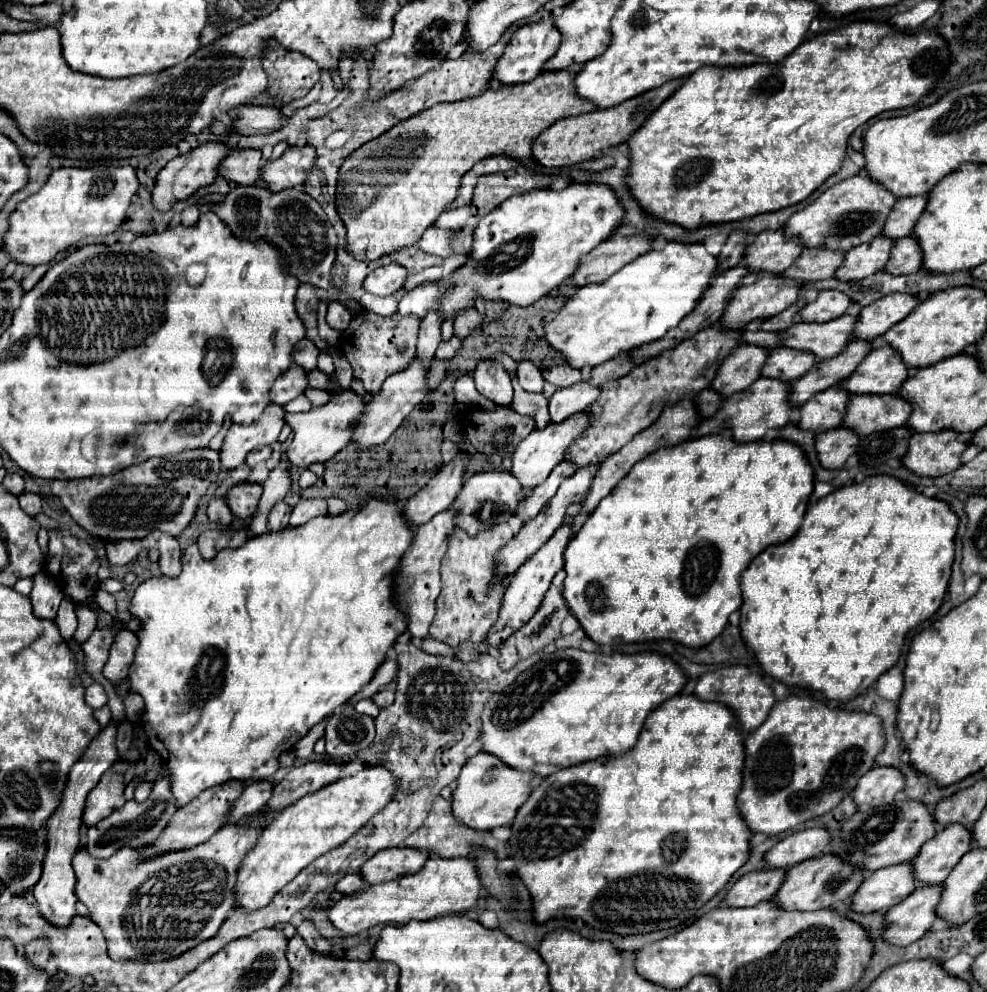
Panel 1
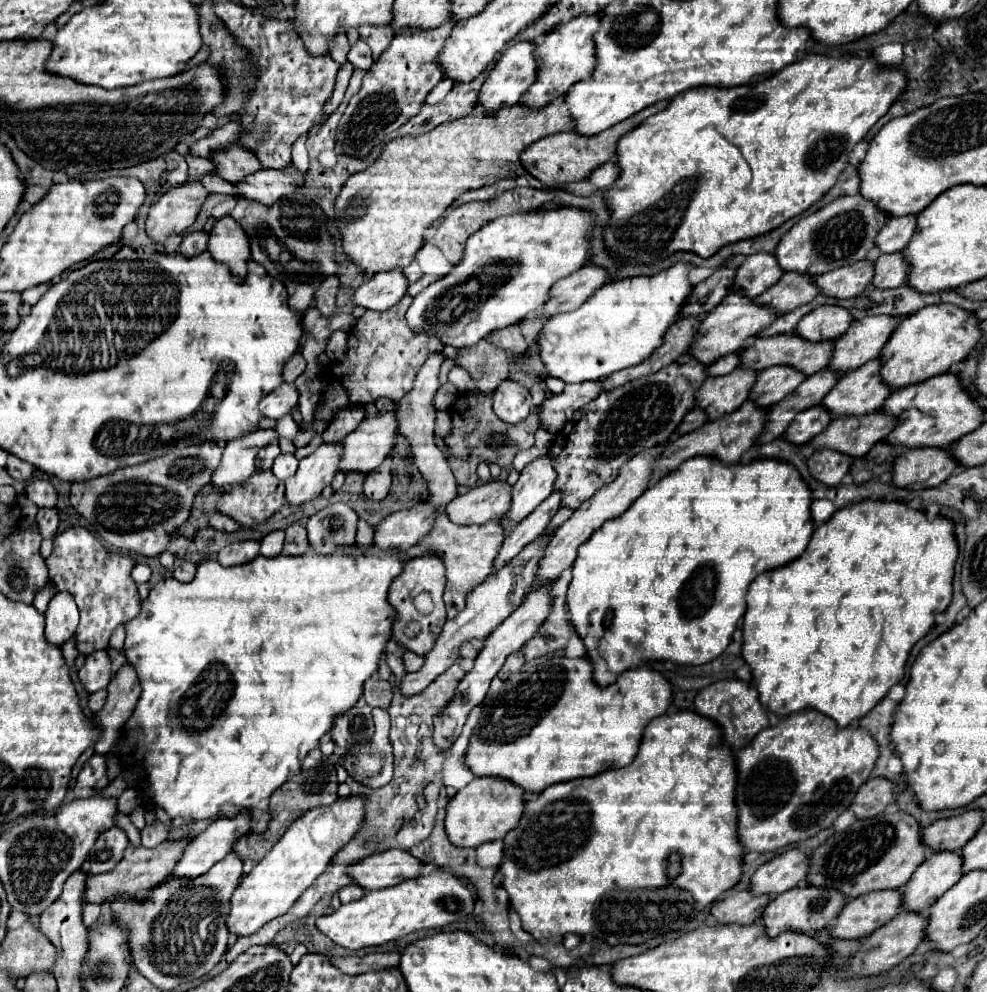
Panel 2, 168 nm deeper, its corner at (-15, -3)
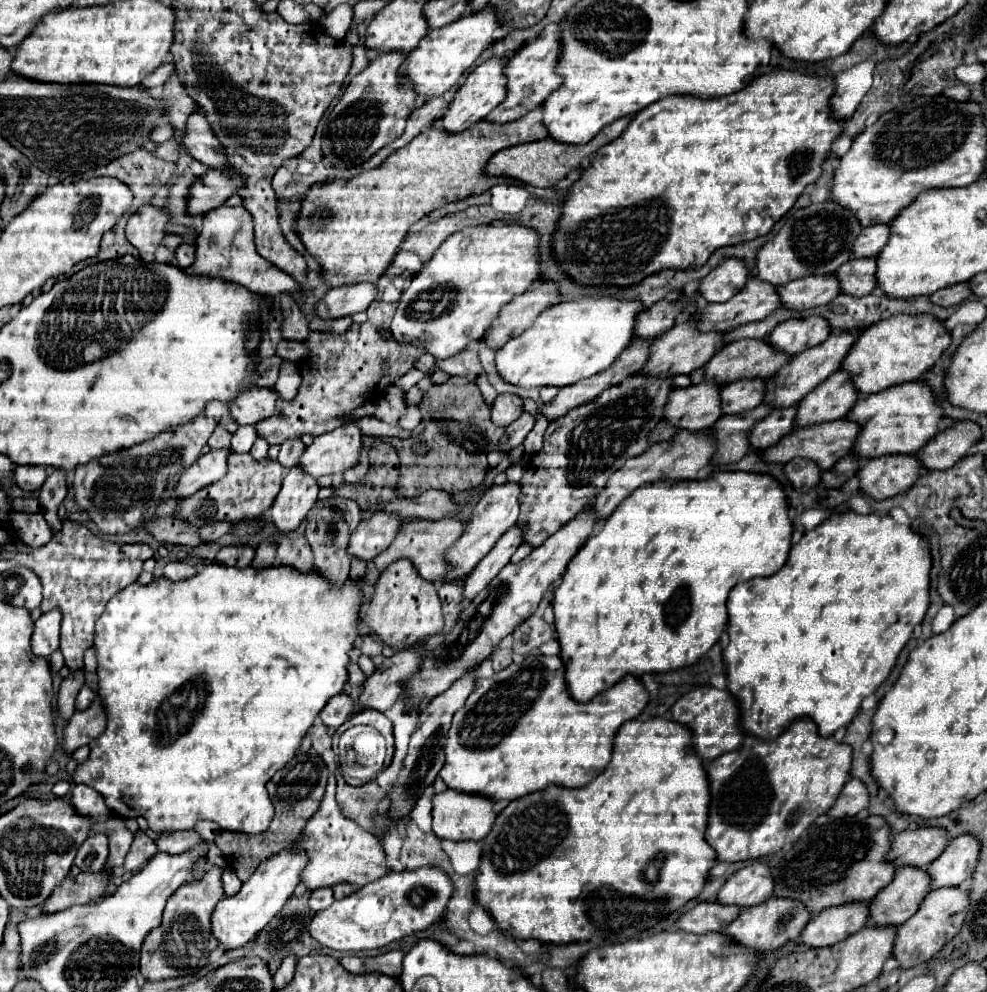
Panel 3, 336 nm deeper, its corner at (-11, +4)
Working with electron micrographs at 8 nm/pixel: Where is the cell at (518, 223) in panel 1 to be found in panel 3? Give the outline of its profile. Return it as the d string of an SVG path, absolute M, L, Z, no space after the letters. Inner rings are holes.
M496 221L484 223L476 227L464 227L462 231L450 235L434 257L418 271L406 291L400 295L400 303L396 315L392 319L392 335L398 341L406 343L420 343L432 353L436 359L452 357L466 349L468 343L474 339L482 339L488 331L492 321L496 321L500 309L512 301L514 295L524 293L532 285L536 285L540 277L540 233L532 227L510 223L510 221Z

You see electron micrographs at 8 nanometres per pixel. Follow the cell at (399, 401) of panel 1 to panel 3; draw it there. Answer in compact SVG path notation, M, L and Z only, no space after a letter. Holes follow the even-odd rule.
M346 423L330 433L314 437L314 443L306 447L298 465L314 475L344 473L360 463L364 433L356 423Z

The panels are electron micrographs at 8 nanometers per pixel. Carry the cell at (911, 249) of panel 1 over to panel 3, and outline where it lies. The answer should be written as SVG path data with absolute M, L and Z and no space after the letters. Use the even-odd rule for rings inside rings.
M874 257L852 259L836 271L836 277L840 279L842 293L850 293L854 297L870 295L878 287L876 259Z

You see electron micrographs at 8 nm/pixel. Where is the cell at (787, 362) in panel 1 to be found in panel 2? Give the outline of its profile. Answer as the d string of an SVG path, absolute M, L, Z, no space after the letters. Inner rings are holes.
M768 368L764 372L758 372L748 400L752 400L760 408L770 408L772 404L786 398L794 388L798 388L802 380L804 376L800 376L800 372L796 372L794 368Z

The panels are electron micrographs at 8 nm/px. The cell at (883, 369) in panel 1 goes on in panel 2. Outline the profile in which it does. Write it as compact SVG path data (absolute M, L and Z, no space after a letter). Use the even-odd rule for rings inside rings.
M872 360L838 378L820 404L832 418L862 416L880 410L890 392L880 380L880 360Z

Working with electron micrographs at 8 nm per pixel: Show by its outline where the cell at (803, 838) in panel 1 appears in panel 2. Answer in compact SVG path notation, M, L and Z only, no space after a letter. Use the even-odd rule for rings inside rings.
M788 850L772 858L752 874L750 892L754 896L768 894L772 898L798 886L798 882L804 880L804 864L808 864L808 856L800 850Z

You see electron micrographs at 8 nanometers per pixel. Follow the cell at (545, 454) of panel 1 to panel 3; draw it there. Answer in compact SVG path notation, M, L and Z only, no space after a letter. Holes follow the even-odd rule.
M506 481L504 485L492 485L474 507L464 535L448 549L448 561L452 565L448 577L458 579L460 575L470 573L478 565L478 561L494 547L494 543L518 521L520 515L518 509L520 509L520 483Z

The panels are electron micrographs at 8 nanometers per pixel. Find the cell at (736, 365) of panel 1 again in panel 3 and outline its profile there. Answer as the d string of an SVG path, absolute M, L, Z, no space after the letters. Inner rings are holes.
M712 381L674 389L666 405L666 419L688 431L712 427L722 415L720 389L722 387Z

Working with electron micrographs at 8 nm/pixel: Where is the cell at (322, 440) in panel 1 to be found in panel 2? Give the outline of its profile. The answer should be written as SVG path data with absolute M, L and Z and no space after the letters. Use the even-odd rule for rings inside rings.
M322 444L300 460L296 474L286 480L286 502L290 506L302 506L322 494L336 474L336 452L340 452L340 444Z

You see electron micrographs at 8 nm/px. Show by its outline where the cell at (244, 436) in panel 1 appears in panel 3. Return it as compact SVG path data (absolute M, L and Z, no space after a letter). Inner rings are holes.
M212 449L204 453L186 473L180 475L174 495L190 497L192 493L204 489L206 485L216 483L228 471L228 455L232 449Z

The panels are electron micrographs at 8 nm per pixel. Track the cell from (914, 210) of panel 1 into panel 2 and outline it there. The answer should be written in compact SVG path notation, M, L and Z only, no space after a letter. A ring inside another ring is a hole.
M916 216L888 218L876 236L876 248L882 254L902 252L914 234L914 226L916 226Z

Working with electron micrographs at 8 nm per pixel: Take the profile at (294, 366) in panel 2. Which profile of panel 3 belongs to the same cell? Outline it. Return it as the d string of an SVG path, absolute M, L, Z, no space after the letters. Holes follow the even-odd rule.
M278 355L268 357L268 359L262 359L260 365L258 365L260 379L258 379L256 385L258 387L274 387L276 385L276 379L278 379L280 365L282 365L282 357L278 357Z

